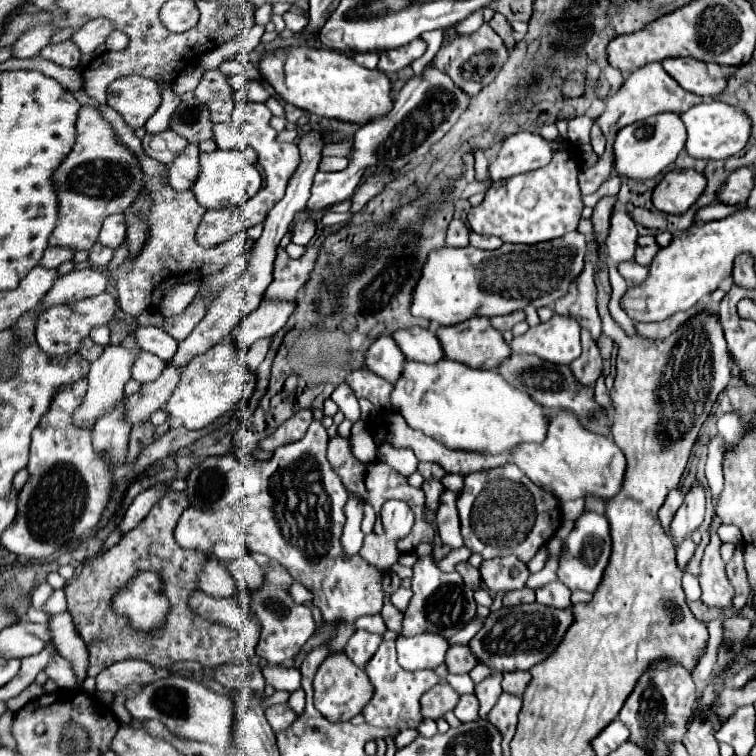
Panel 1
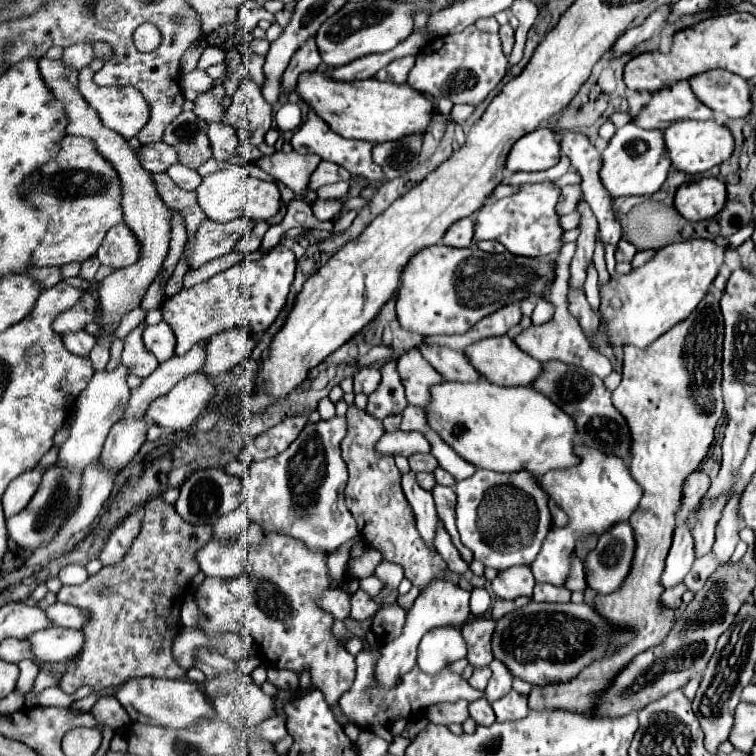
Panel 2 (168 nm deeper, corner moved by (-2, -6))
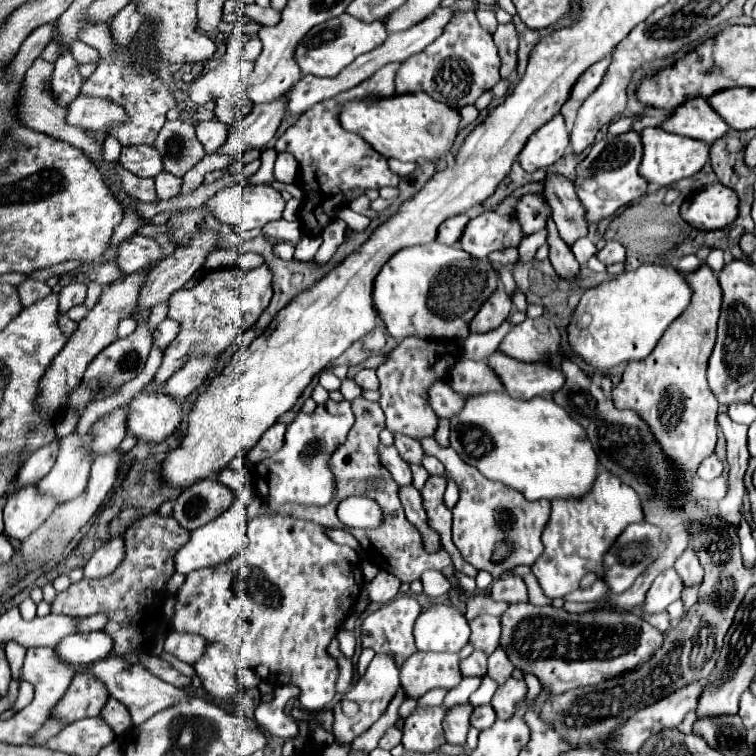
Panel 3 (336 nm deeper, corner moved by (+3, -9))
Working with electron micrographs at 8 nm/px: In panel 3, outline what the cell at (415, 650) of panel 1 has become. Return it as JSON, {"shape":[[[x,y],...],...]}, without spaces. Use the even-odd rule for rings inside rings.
{"shape":[[[431,605],[415,621],[415,643],[419,651],[459,653],[469,641],[471,629],[465,615],[453,605]]]}

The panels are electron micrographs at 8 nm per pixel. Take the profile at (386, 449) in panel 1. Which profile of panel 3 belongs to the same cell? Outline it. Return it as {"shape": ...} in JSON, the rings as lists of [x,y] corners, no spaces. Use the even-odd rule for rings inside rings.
{"shape":[[[427,437],[421,439],[423,449],[427,455],[437,457],[445,469],[447,477],[455,479],[459,487],[459,503],[455,505],[453,511],[453,543],[461,551],[463,559],[471,563],[473,567],[491,573],[495,579],[501,577],[503,571],[513,569],[517,565],[531,565],[535,559],[543,553],[543,543],[541,543],[541,533],[543,527],[547,525],[549,513],[551,513],[551,501],[541,499],[541,501],[527,501],[519,491],[503,485],[503,483],[493,483],[485,475],[481,475],[475,467],[467,465],[461,461],[461,457],[455,453],[453,447],[439,447],[435,439]],[[499,541],[511,541],[517,545],[517,551],[509,555],[503,563],[493,563],[491,553]]]}

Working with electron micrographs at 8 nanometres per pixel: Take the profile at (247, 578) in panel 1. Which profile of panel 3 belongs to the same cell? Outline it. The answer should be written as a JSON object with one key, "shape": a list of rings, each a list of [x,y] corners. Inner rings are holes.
{"shape":[[[235,501],[223,515],[219,515],[219,519],[213,519],[211,523],[207,523],[191,533],[189,541],[175,555],[175,569],[179,573],[187,575],[195,569],[215,567],[227,559],[231,559],[247,543],[245,527],[247,527],[247,505],[241,501]]]}

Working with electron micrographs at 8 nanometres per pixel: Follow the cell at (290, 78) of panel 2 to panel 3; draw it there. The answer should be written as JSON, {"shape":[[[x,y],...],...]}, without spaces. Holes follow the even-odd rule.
{"shape":[[[285,95],[273,103],[255,105],[245,117],[237,119],[231,129],[227,141],[217,149],[219,155],[243,155],[249,149],[263,149],[275,135],[279,127],[279,119],[283,117],[283,107],[287,99]]]}

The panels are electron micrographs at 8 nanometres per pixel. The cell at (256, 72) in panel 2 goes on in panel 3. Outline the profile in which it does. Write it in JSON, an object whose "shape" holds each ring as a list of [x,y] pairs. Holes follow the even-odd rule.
{"shape":[[[253,37],[253,39],[245,45],[245,49],[243,49],[243,59],[255,61],[259,55],[261,55],[261,39],[259,39],[259,37]]]}

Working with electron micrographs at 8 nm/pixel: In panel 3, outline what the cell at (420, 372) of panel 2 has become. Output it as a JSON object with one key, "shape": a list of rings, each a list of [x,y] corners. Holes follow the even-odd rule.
{"shape":[[[435,383],[429,389],[429,403],[439,417],[451,419],[451,415],[457,415],[463,409],[465,401],[467,399],[463,395],[455,393],[447,383]]]}

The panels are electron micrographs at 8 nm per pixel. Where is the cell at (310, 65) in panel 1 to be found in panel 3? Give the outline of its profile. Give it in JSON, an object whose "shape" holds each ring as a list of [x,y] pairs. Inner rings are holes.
{"shape":[[[427,93],[393,95],[379,101],[349,101],[339,115],[343,129],[359,133],[377,153],[399,161],[439,161],[449,155],[461,129],[461,115],[455,107],[431,99]]]}

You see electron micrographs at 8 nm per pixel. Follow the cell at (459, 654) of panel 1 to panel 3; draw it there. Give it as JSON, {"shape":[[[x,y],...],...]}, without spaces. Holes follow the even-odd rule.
{"shape":[[[479,615],[471,625],[471,643],[475,649],[483,649],[485,653],[493,653],[495,647],[499,645],[499,635],[501,635],[501,621],[499,617],[493,615]]]}

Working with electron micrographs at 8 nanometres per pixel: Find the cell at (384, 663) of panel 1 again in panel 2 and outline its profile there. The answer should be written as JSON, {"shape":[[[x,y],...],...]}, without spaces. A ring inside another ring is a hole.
{"shape":[[[376,648],[362,650],[356,656],[356,666],[358,666],[356,668],[356,680],[354,680],[352,688],[340,698],[342,712],[350,720],[358,722],[362,728],[372,728],[372,726],[388,728],[400,716],[406,722],[412,720],[416,714],[420,714],[430,704],[436,704],[436,702],[456,702],[458,700],[474,702],[474,700],[480,700],[484,696],[484,692],[474,690],[468,682],[462,680],[460,674],[452,674],[448,668],[444,668],[438,676],[428,676],[420,668],[412,668],[392,688],[380,688],[376,684],[376,660],[378,658],[380,658],[380,652]]]}

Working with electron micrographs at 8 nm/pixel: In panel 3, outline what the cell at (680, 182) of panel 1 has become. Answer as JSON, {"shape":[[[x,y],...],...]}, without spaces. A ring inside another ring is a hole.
{"shape":[[[721,183],[703,187],[681,207],[681,217],[695,229],[723,229],[733,225],[737,215],[739,197]]]}

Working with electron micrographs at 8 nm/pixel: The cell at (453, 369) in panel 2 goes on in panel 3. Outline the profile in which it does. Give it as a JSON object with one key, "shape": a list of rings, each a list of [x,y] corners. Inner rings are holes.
{"shape":[[[469,359],[457,361],[457,365],[453,365],[451,369],[447,383],[461,395],[481,395],[489,391],[495,391],[495,393],[503,391],[503,383],[499,383],[499,377],[495,375],[495,371],[491,371],[491,367],[485,361],[481,363],[475,363]]]}

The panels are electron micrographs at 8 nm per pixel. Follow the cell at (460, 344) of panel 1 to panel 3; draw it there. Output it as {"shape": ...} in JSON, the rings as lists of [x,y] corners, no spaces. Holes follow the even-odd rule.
{"shape":[[[495,351],[489,359],[491,369],[499,375],[505,391],[515,399],[551,397],[565,383],[563,373],[547,363],[523,363]]]}

